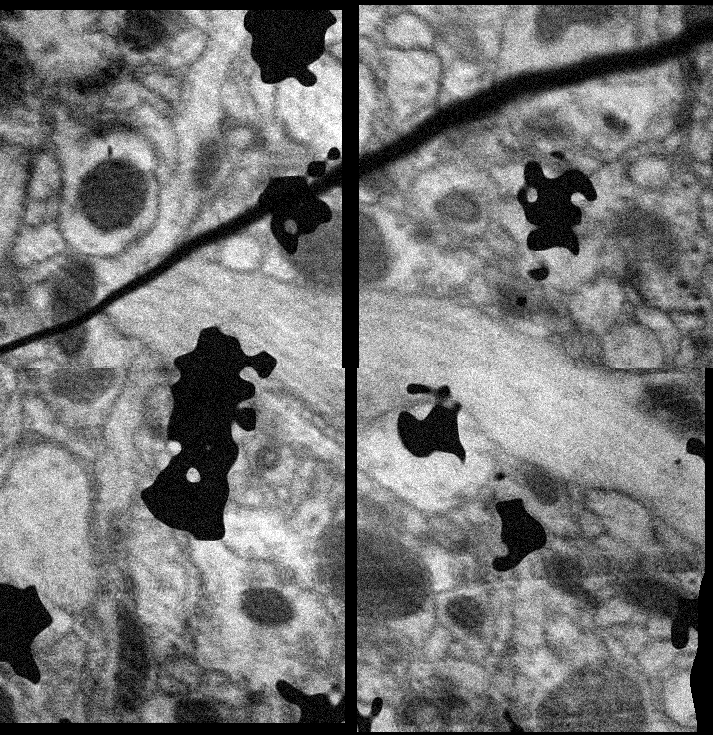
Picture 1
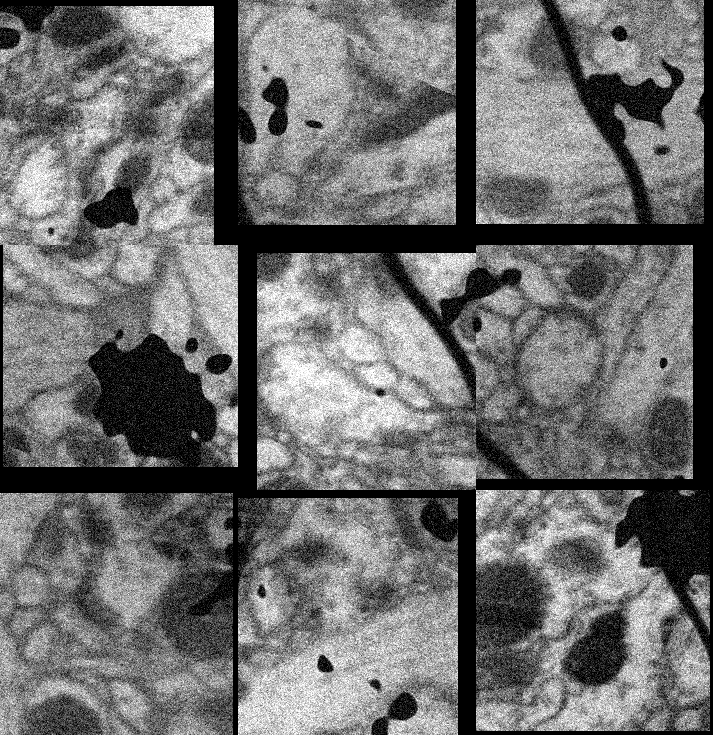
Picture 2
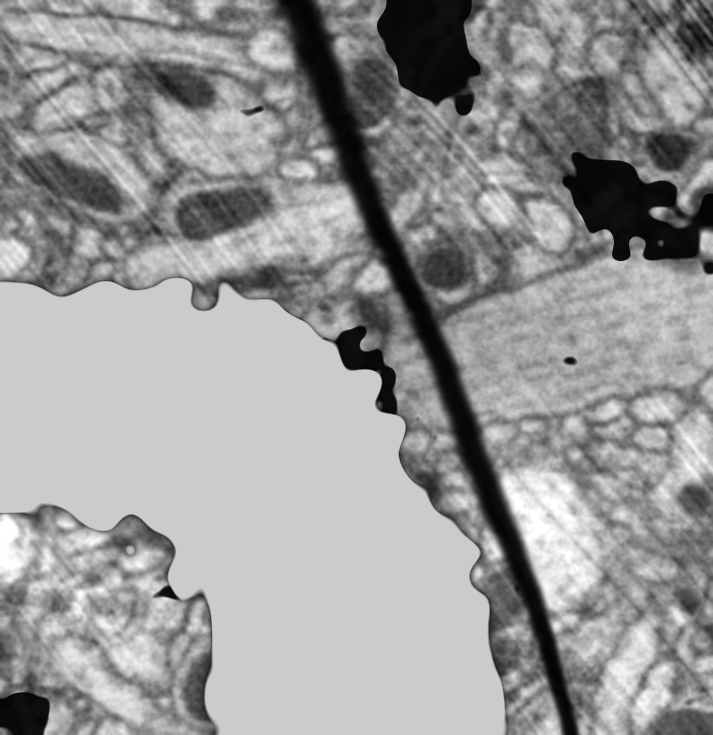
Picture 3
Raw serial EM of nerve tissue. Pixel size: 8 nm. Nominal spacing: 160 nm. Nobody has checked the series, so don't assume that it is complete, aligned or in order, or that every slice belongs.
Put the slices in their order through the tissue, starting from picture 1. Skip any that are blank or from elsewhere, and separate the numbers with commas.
1, 2, 3

